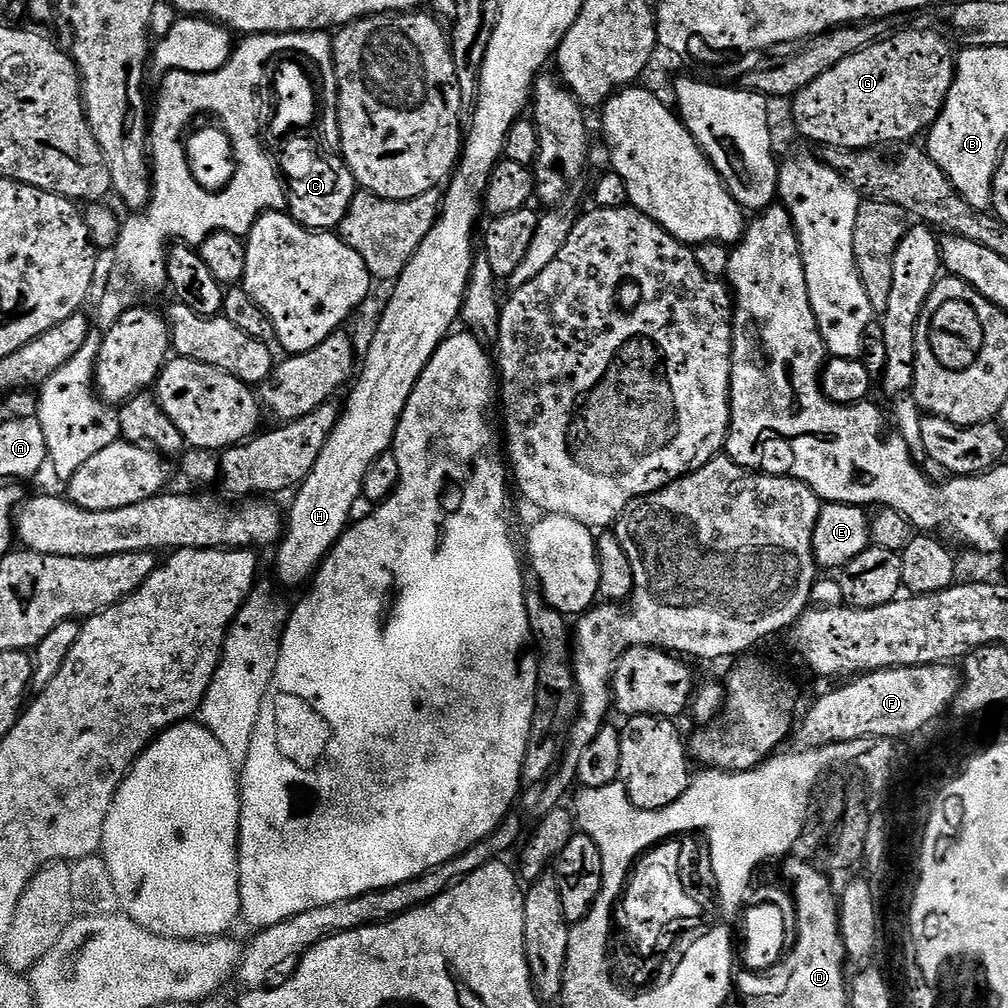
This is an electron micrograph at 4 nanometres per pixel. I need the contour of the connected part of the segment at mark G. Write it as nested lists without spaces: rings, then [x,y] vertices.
[[[912,28],[909,32],[889,35],[863,48],[861,52],[842,58],[838,66],[826,70],[822,78],[814,78],[791,101],[796,128],[808,140],[829,148],[879,148],[890,144],[915,141],[916,135],[927,133],[940,116],[952,80],[956,76],[954,51],[940,32],[923,32]]]

